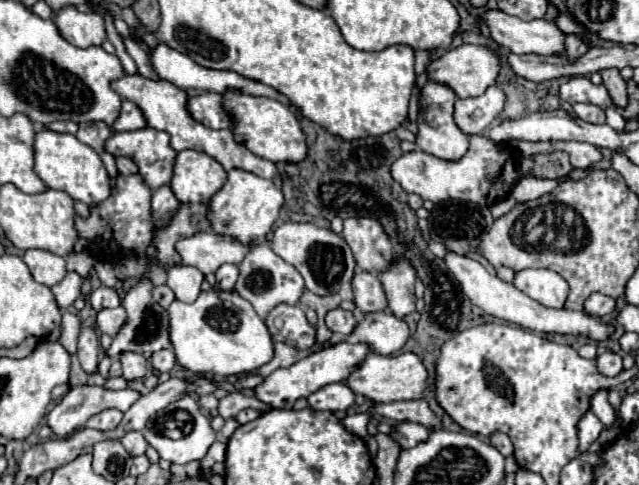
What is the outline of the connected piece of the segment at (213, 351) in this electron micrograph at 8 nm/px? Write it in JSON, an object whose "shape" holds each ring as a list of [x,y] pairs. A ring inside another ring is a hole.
{"shape":[[[200,291],[194,303],[172,301],[168,307],[170,343],[180,367],[194,373],[214,373],[220,377],[256,371],[274,355],[274,343],[264,319],[256,315],[252,305],[238,293]]]}

